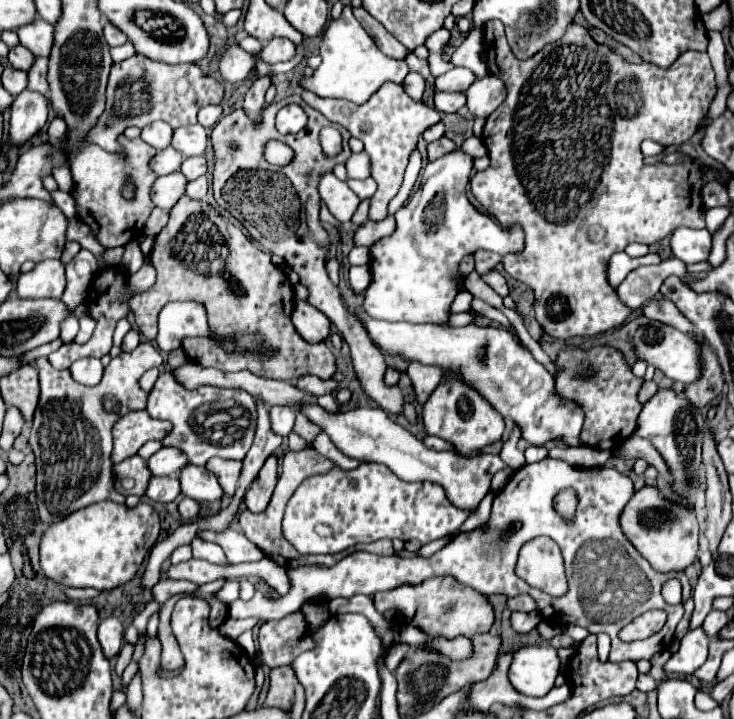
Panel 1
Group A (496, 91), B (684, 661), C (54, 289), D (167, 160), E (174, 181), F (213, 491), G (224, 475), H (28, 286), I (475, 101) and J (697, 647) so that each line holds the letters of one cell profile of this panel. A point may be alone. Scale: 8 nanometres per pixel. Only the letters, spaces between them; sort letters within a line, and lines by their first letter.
A I
B J
C H
D
E
F
G

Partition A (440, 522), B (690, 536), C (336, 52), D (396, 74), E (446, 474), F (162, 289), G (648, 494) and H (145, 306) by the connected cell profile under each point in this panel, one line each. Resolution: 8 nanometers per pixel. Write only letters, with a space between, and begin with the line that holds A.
A
B G
C D
E
F H

